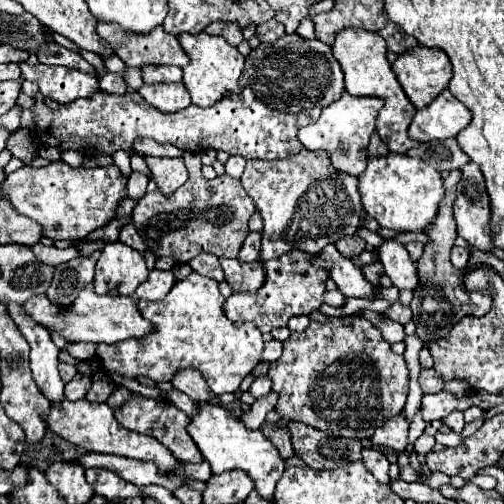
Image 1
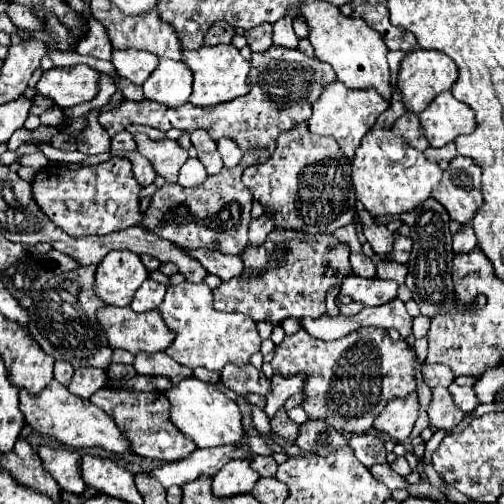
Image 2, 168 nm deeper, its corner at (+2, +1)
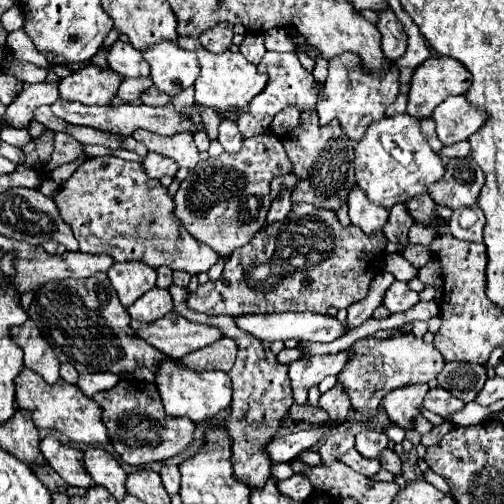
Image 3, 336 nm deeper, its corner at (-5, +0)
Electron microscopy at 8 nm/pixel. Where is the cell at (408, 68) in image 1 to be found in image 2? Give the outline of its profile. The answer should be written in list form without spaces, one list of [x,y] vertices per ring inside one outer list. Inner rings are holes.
[[[413,50],[405,56],[399,68],[399,88],[403,94],[403,104],[409,112],[419,114],[423,112],[437,94],[451,90],[451,86],[457,80],[457,66],[453,60],[447,58],[443,52],[431,52],[431,50]]]

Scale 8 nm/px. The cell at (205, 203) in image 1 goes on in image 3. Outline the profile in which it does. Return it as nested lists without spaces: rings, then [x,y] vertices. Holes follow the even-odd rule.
[[[254,135],[244,139],[238,155],[222,153],[218,159],[200,161],[190,169],[188,179],[180,183],[174,195],[174,215],[196,241],[228,257],[234,249],[250,243],[252,235],[264,227],[270,209],[270,181],[276,175],[290,173],[290,169],[290,159],[276,135]]]

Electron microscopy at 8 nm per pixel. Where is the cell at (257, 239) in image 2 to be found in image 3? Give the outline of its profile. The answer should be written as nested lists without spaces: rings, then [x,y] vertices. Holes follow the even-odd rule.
[[[282,191],[278,199],[272,201],[272,207],[268,211],[268,219],[266,219],[266,225],[268,223],[276,223],[280,219],[286,219],[288,211],[292,209],[292,203],[290,203],[290,191]]]

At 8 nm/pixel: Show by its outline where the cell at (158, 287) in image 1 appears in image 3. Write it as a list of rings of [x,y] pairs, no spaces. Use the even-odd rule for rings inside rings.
[[[156,287],[156,289],[150,289],[148,293],[144,293],[134,305],[130,305],[128,313],[136,321],[152,323],[172,309],[174,309],[174,305],[172,305],[172,297],[170,297],[168,289]]]

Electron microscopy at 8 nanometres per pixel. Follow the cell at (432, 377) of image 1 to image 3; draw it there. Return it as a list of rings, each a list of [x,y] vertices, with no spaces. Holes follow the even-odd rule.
[[[446,363],[444,369],[438,373],[438,385],[448,389],[458,399],[470,403],[482,389],[486,371],[482,365],[476,363]]]

